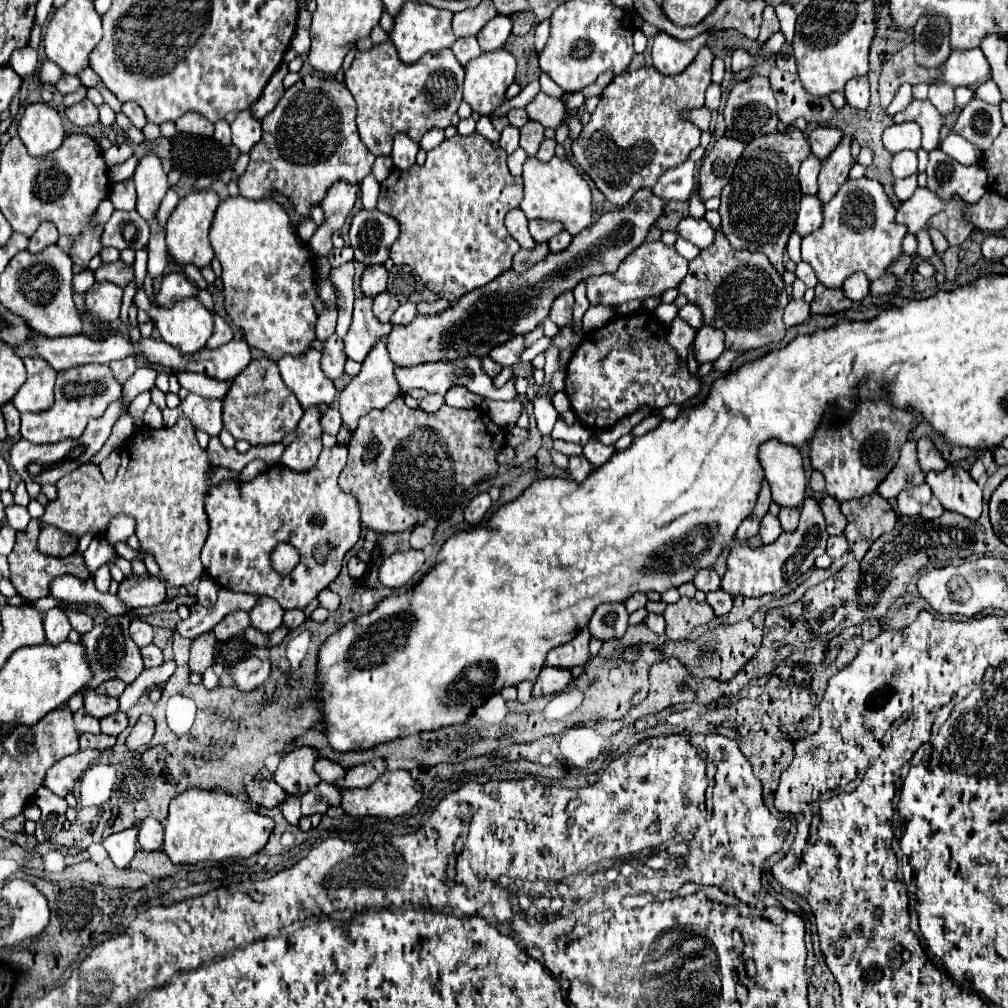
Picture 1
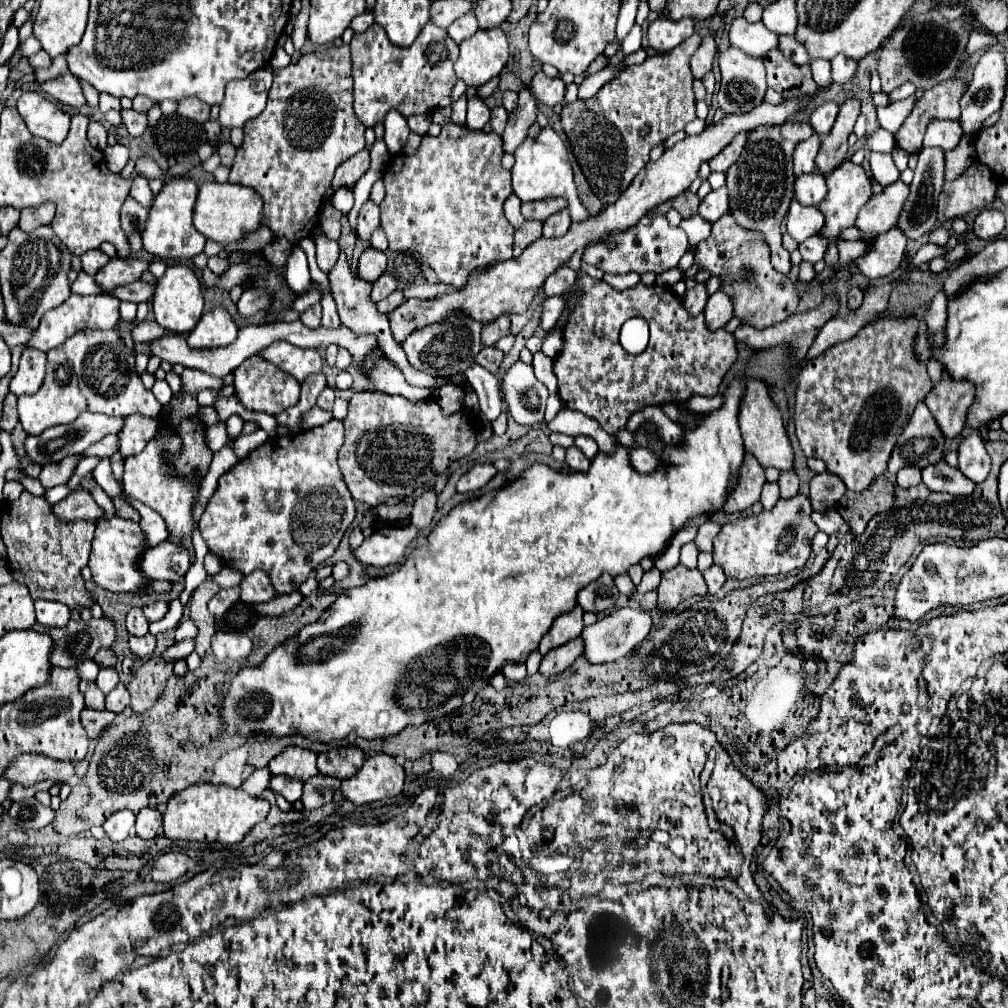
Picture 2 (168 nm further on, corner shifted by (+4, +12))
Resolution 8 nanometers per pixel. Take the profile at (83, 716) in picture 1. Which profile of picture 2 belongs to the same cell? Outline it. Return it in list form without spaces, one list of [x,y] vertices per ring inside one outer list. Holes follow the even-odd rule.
[[[80,682],[80,692],[84,694],[86,708],[92,708],[92,710],[104,708],[104,694],[96,688],[94,682]]]

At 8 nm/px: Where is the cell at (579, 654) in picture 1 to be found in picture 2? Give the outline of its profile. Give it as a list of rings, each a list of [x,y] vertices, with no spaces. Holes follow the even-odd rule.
[[[576,604],[570,612],[562,614],[562,616],[552,624],[552,628],[544,634],[544,638],[542,638],[542,642],[540,642],[540,648],[538,648],[540,654],[546,654],[548,650],[558,648],[558,646],[562,646],[562,644],[566,644],[566,642],[578,638],[580,632],[582,632],[582,628],[584,628],[584,624],[582,624],[582,614],[584,614],[584,610],[582,610],[578,604]]]

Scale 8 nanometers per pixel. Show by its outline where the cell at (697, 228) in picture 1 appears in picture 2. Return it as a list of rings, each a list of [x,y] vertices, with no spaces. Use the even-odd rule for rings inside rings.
[[[722,186],[718,190],[712,190],[698,206],[698,216],[702,216],[710,224],[714,224],[726,212],[728,212],[728,192],[726,192],[726,186]]]

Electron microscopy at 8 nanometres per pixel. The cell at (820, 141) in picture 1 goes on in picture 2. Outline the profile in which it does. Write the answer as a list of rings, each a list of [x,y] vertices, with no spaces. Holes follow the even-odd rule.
[[[826,102],[812,112],[810,124],[818,136],[826,136],[834,126],[836,116],[838,116],[838,106],[834,102]]]

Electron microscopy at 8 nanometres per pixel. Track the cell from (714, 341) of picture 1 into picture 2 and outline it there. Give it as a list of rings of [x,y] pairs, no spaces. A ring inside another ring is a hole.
[[[722,292],[712,294],[706,302],[706,308],[704,308],[706,326],[712,332],[716,332],[716,330],[724,328],[730,318],[732,318],[732,300],[728,300],[728,296],[724,296]]]

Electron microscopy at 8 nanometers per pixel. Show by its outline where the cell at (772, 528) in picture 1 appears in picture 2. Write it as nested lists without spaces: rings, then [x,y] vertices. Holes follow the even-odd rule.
[[[764,484],[764,490],[762,490],[762,498],[760,498],[760,502],[762,502],[762,508],[768,512],[768,510],[772,510],[774,506],[776,506],[776,502],[780,500],[780,496],[778,496],[778,484]]]

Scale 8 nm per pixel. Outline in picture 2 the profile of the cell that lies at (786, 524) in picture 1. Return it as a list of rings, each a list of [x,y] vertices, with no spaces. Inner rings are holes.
[[[794,472],[780,474],[778,486],[780,486],[780,498],[782,500],[788,500],[788,498],[796,496],[798,494],[798,478],[796,478],[796,474]]]

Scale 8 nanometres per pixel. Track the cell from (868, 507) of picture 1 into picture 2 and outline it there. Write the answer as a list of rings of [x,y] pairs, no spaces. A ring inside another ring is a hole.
[[[878,476],[876,480],[872,480],[872,484],[856,494],[856,492],[846,492],[840,500],[840,504],[836,506],[836,510],[840,512],[840,516],[844,518],[844,522],[850,526],[850,532],[860,536],[870,518],[886,512],[892,508],[894,502],[894,486],[886,476]]]

